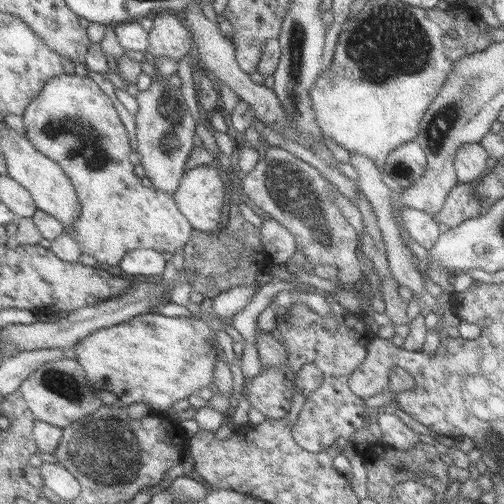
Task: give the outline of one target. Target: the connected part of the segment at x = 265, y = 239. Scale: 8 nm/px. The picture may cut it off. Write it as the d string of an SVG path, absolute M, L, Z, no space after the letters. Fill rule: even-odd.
M262 218L262 228L259 230L264 251L275 264L287 263L296 253L295 238L272 218Z

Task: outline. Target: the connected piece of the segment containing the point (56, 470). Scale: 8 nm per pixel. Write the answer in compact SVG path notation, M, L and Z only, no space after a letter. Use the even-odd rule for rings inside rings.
M44 461L38 469L44 486L50 488L62 500L74 500L81 491L81 484L64 466Z

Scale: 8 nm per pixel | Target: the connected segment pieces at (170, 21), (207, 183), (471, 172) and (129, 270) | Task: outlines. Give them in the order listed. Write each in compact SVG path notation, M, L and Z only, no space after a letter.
M167 12L155 14L152 18L147 52L155 58L171 58L177 63L188 56L195 44L183 21Z
M208 165L191 168L182 175L172 196L194 231L210 233L218 228L224 206L225 180L222 173Z
M480 144L461 145L455 153L455 171L459 183L474 183L485 177L490 169L488 167L486 149Z
M138 248L128 252L117 265L126 275L136 279L138 276L160 276L165 275L165 265L162 253L156 250Z

